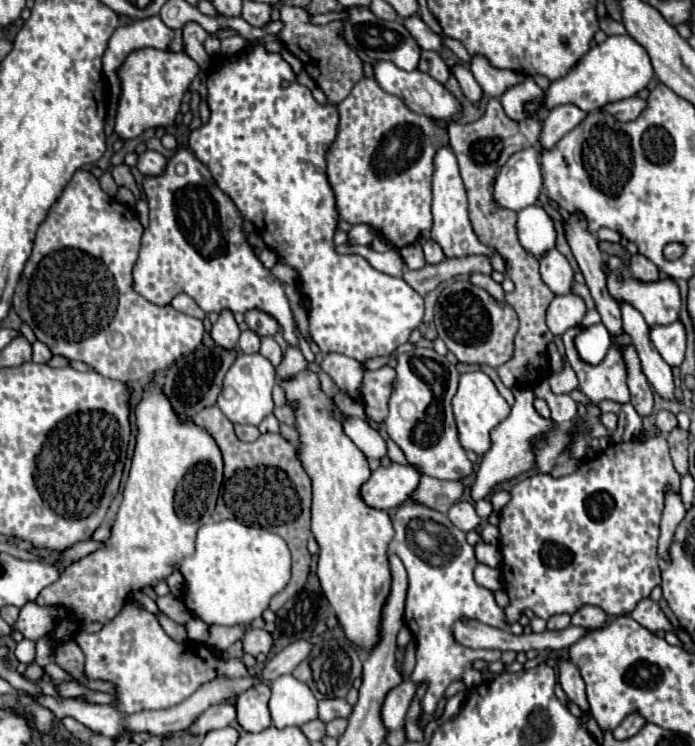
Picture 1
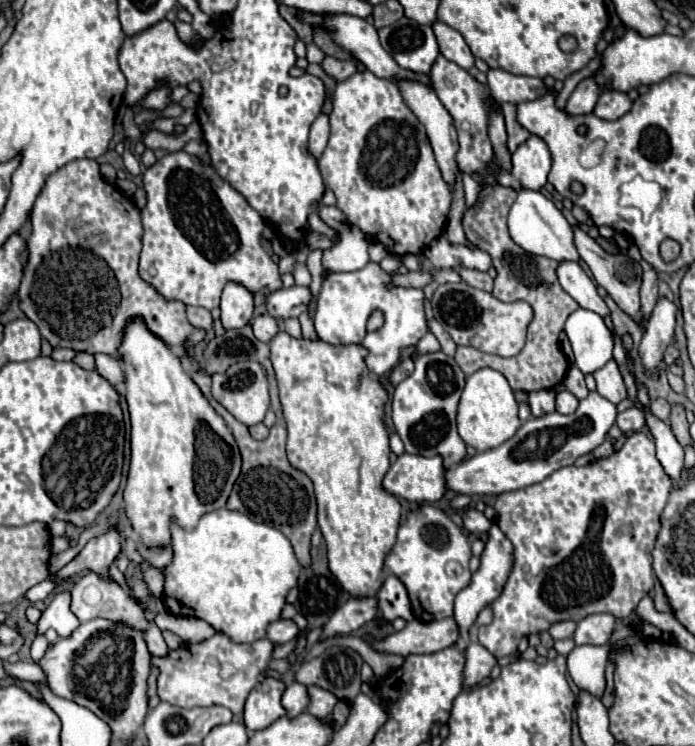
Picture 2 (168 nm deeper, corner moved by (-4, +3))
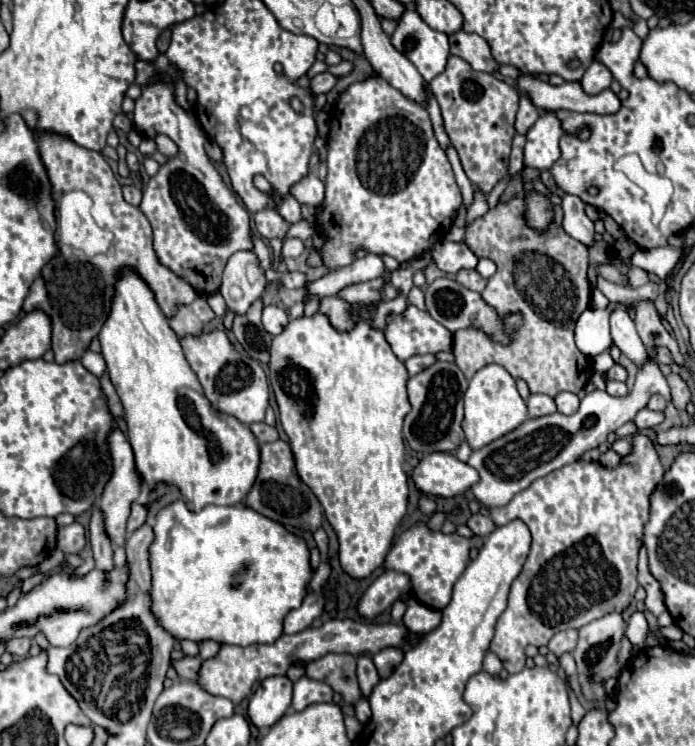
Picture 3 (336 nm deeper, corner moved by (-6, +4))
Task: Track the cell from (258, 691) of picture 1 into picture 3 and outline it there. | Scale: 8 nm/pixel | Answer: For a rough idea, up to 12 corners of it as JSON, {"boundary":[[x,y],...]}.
{"boundary":[[270,676],[250,698],[248,716],[266,730],[288,712],[292,682]]}

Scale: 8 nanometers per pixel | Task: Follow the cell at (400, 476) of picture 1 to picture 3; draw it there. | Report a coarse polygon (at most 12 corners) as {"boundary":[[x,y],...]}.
{"boundary":[[432,452],[414,468],[428,496],[458,496],[478,472],[450,452]]}

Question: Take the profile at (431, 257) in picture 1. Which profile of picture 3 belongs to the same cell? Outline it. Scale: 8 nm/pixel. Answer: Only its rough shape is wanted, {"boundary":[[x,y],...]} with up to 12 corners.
{"boundary":[[442,240],[432,248],[448,274],[476,268],[478,256],[464,242]]}

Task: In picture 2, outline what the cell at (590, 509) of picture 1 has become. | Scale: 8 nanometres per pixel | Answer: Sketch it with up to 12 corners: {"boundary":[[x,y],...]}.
{"boundary":[[638,431],[498,495],[514,565],[478,641],[654,587],[672,481]]}

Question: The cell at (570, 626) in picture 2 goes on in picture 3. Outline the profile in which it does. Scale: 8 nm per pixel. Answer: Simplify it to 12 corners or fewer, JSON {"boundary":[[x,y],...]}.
{"boundary":[[578,630],[556,634],[548,650],[556,656],[572,652]]}

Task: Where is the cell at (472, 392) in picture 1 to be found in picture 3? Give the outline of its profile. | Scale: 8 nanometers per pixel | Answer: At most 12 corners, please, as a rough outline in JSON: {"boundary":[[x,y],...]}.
{"boundary":[[488,364],[464,394],[472,450],[528,418],[506,368]]}

